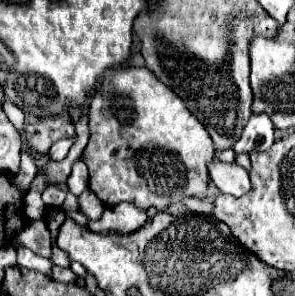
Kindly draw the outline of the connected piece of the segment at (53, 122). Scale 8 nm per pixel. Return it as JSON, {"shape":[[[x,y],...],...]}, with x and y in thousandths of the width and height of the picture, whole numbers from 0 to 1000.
{"shape":[[[186,392],[186,399],[132,405],[132,412],[85,426],[92,480],[125,514],[166,514],[180,480],[193,480],[200,466],[234,466],[247,453],[254,453],[254,432],[234,392]]]}

